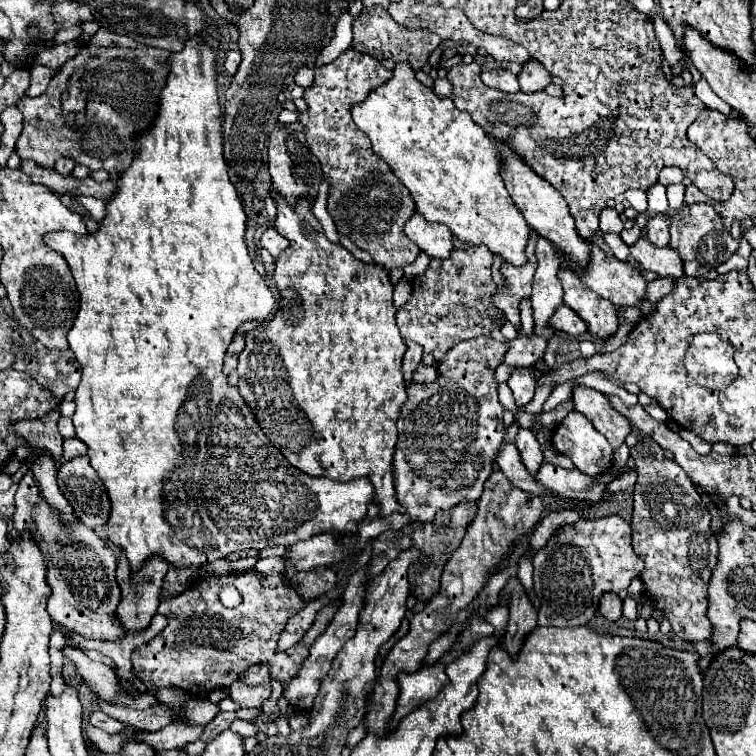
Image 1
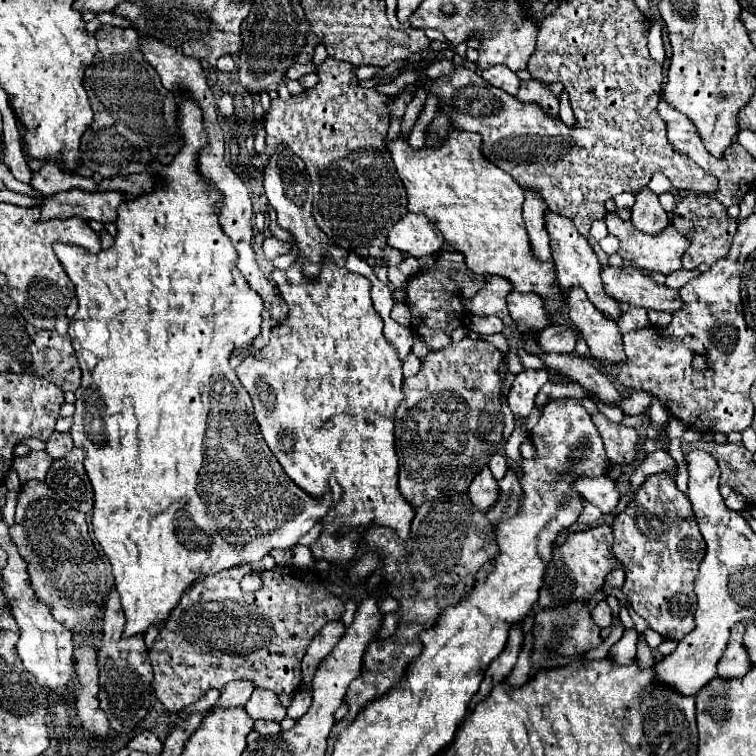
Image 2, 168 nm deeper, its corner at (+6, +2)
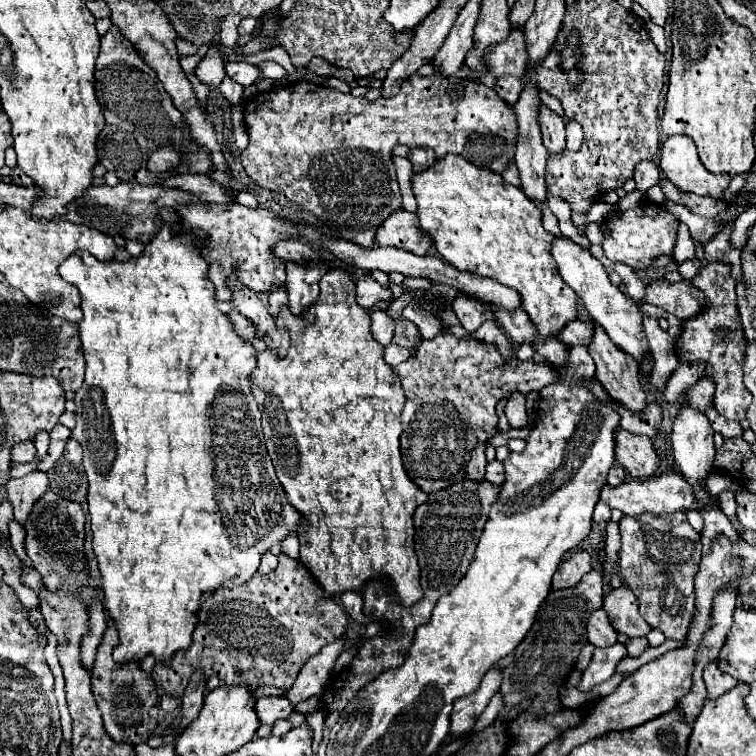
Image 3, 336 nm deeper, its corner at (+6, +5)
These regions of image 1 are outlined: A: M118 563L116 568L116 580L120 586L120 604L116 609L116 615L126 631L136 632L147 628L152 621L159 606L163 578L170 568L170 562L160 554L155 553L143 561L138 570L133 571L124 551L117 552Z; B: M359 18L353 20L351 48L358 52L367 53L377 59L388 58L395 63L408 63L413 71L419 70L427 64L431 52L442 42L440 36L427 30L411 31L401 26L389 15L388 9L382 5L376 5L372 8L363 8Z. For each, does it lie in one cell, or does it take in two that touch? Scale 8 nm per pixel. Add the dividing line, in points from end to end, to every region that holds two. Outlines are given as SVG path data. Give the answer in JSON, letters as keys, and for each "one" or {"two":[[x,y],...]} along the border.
{"A":"one","B":"one"}

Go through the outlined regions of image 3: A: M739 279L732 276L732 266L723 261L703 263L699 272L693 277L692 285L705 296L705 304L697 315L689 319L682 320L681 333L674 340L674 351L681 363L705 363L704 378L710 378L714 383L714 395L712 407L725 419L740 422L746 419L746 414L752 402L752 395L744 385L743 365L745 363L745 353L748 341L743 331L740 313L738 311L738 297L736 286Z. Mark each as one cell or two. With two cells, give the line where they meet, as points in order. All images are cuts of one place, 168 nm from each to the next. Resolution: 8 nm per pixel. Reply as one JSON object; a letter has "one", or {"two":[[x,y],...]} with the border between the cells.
{"A":"one"}

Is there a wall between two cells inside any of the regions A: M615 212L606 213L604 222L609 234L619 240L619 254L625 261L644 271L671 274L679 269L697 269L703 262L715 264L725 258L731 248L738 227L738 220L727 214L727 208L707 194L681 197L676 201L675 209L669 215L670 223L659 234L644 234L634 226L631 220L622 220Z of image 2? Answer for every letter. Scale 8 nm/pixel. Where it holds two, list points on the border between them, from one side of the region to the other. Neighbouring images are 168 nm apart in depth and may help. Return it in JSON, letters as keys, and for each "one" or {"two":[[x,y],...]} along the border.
{"A":{"two":[[670,223],[689,241],[681,257],[682,268]]}}

